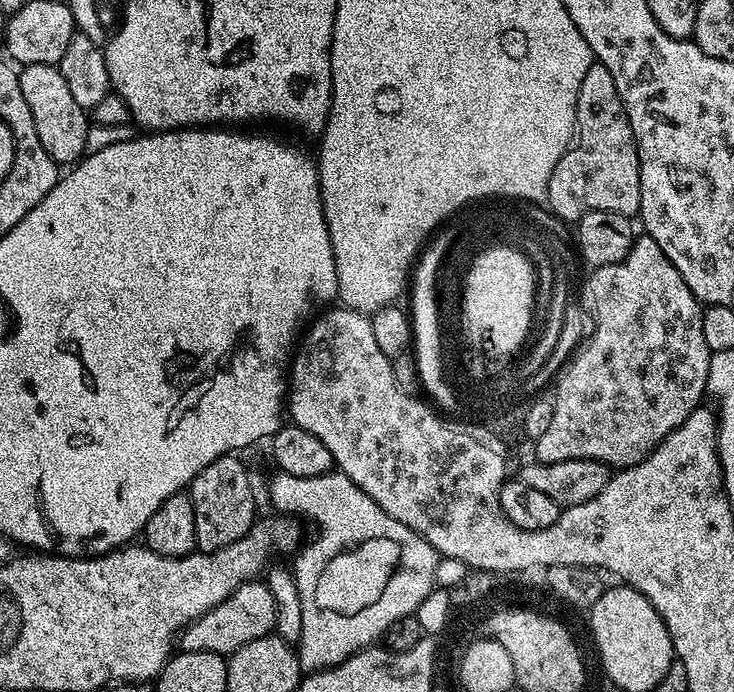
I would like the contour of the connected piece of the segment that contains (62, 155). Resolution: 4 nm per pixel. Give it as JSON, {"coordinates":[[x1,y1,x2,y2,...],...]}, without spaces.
{"coordinates":[[25,64,19,69,22,98,26,98,26,106,30,106,30,114,34,117,34,126,38,130,38,139,61,166,72,166,88,152,86,134,90,127,89,113,70,95,66,86,66,78,62,78,59,67,54,64]]}

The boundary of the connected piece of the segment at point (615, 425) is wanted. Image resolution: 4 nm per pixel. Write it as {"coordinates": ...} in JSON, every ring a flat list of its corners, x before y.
{"coordinates":[[637,235,630,254,622,262,592,268,589,273,578,296,595,329,592,337,576,348,581,347,573,354,568,369,559,373,554,418,550,418,546,434,534,441,535,459,542,464,574,458,602,460,619,470,642,462,679,424,686,422,690,413,701,407,714,353,706,346,706,338,702,338,704,313,700,301,682,282,682,274,662,254,662,246,654,238]]}

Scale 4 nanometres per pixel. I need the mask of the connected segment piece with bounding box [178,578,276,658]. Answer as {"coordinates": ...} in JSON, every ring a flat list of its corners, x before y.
{"coordinates":[[257,578,238,586,226,602,218,602,214,610,202,614,184,629,178,644,185,652,213,652,225,658,232,655,246,642,273,635,276,626,276,603,267,583]]}

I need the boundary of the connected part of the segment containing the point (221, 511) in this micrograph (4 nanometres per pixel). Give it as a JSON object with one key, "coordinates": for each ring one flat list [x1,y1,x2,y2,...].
{"coordinates":[[236,454,214,458,214,462,192,480,190,495,194,506,194,534,196,547,201,552,222,550,222,546,238,542,238,538,246,535,258,519,256,492,252,489,248,468,240,458]]}

